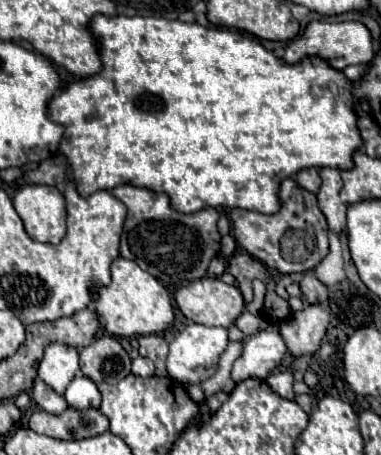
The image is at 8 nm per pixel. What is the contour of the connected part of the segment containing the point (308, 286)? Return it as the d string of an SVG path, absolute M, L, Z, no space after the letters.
M307 272L301 278L299 286L309 304L323 304L327 300L327 286L315 276L315 272Z

